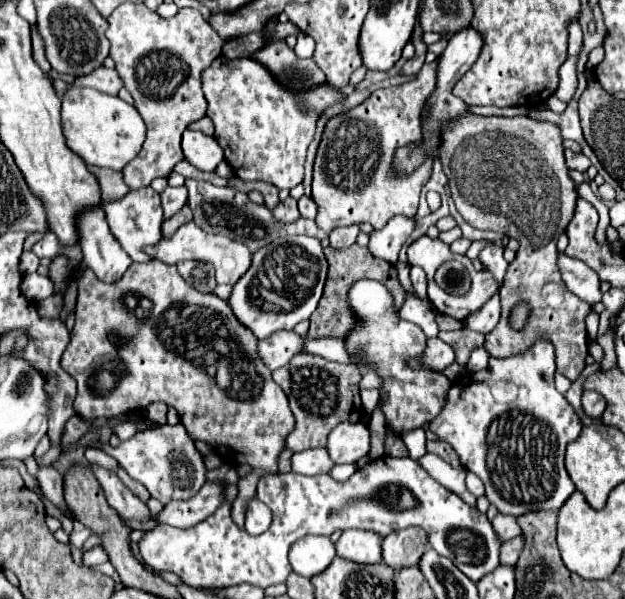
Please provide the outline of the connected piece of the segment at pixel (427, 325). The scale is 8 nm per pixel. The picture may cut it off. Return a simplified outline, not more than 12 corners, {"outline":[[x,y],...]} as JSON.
{"outline":[[408,300],[398,312],[428,338],[438,336],[436,310],[428,300]]}

